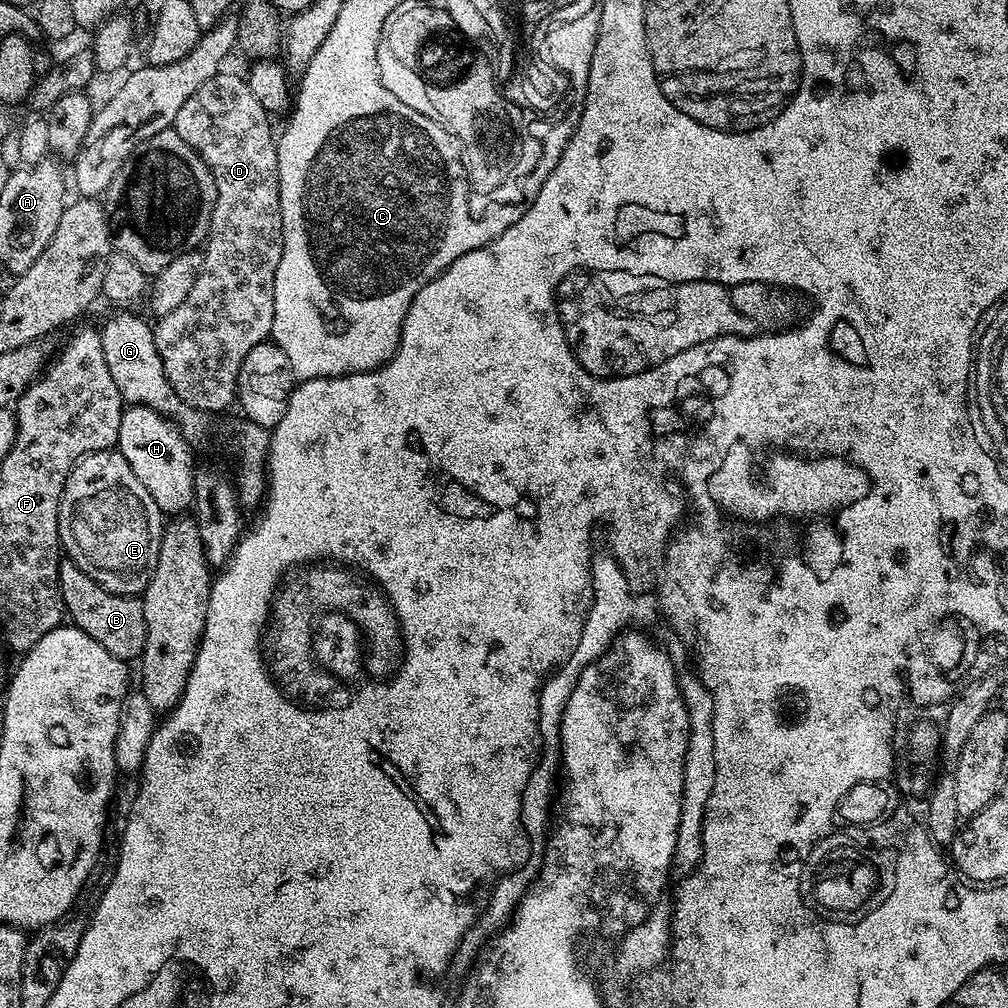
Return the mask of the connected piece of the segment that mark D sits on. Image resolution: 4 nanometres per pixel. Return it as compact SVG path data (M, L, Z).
M221 70L216 73L214 78L202 82L202 86L198 86L198 90L194 90L194 94L190 94L190 98L186 98L186 102L182 105L182 110L178 110L178 118L174 125L179 138L186 142L186 146L190 146L197 152L202 158L202 162L206 162L210 174L214 174L216 201L214 202L214 214L210 218L208 239L202 248L204 253L202 270L194 282L194 287L190 290L190 294L186 294L186 299L182 302L182 306L178 306L178 310L170 310L170 314L159 317L155 321L154 331L158 354L162 358L162 366L166 370L166 378L170 382L170 386L174 386L174 394L178 394L178 398L182 398L182 402L186 402L186 406L197 408L199 412L205 414L220 412L223 408L230 407L231 404L233 406L234 401L237 399L239 371L242 367L242 362L246 359L246 354L250 353L254 346L267 341L271 337L272 327L274 326L274 274L278 270L278 262L282 262L284 231L282 230L282 210L280 209L278 154L276 153L277 137L274 132L272 136L272 124L268 120L271 120L270 113L251 94L247 79L243 75L231 76L227 70Z

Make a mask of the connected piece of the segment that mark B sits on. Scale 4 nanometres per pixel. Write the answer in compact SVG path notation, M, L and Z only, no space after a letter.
M69 560L61 561L59 590L64 609L73 625L89 634L90 638L102 646L102 650L125 662L135 661L141 656L146 646L146 614L144 601L140 596L110 594Z

